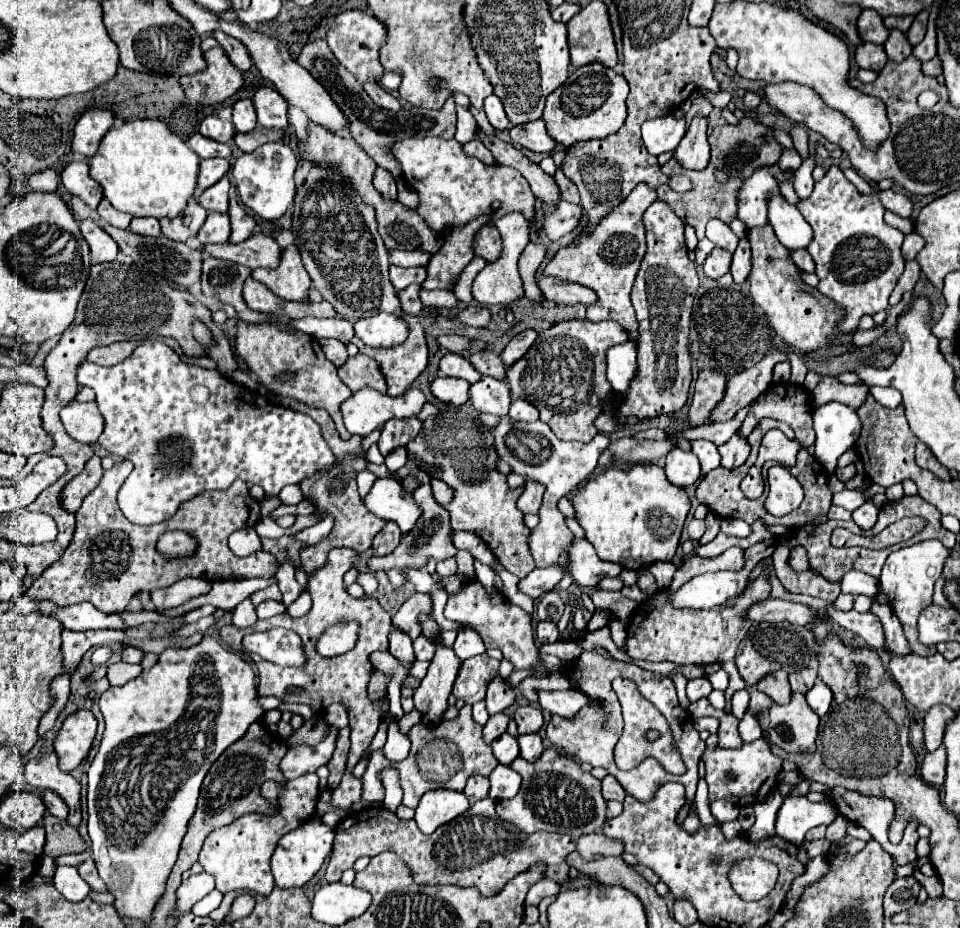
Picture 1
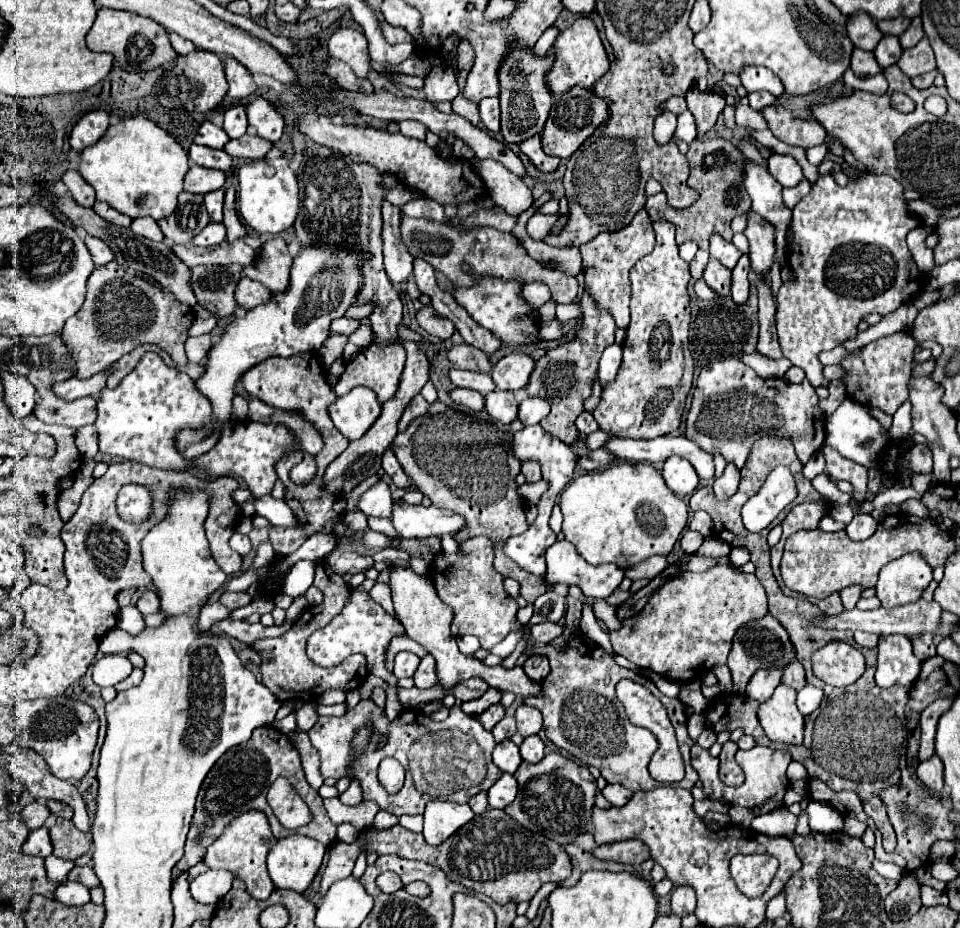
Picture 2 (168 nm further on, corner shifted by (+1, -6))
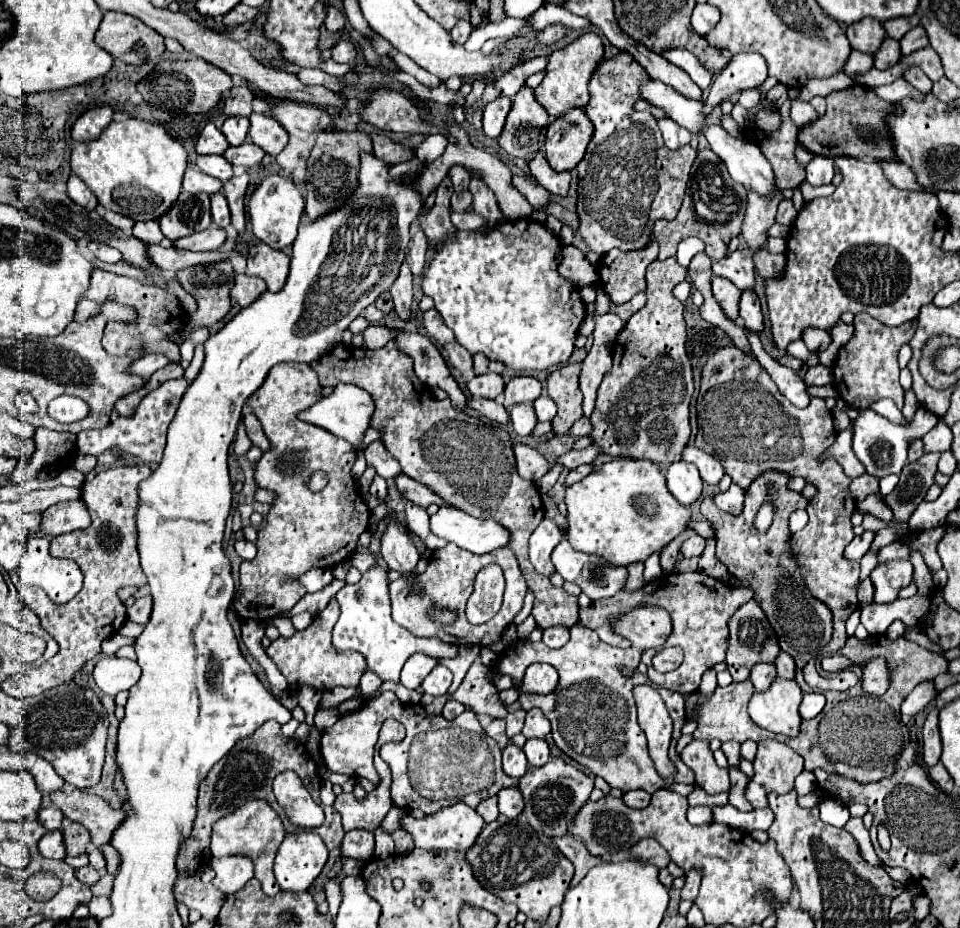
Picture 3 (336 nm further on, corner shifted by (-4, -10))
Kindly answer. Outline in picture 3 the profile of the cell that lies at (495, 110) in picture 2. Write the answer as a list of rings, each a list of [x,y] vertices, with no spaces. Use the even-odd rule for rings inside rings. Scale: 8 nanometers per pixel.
[[[499,96],[497,100],[493,100],[493,102],[489,102],[485,106],[485,112],[483,112],[483,132],[487,136],[497,138],[501,134],[509,108],[511,108],[511,100],[505,98],[505,96]]]

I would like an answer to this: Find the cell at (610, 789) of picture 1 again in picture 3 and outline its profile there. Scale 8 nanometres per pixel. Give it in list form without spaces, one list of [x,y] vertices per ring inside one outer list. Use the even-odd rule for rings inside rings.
[[[631,790],[631,792],[625,792],[623,794],[623,802],[629,806],[629,808],[645,808],[651,800],[651,794],[643,792],[643,790]]]

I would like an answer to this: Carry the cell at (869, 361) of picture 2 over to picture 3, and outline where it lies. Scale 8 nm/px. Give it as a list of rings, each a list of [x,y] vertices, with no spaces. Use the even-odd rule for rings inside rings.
[[[857,314],[853,326],[855,326],[855,336],[845,346],[841,346],[837,362],[833,366],[833,376],[835,376],[833,382],[839,396],[847,402],[847,406],[861,410],[869,408],[873,402],[881,398],[891,398],[897,404],[897,408],[903,408],[905,390],[899,384],[897,354],[901,344],[909,344],[909,340],[913,338],[915,322],[905,322],[901,326],[889,328],[879,320],[871,318],[869,314]],[[865,326],[873,328],[865,334]]]

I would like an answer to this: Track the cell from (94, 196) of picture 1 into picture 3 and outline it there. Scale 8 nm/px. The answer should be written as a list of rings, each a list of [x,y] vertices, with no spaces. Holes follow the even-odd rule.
[[[71,174],[69,182],[67,182],[67,194],[69,194],[69,198],[71,198],[75,204],[79,204],[79,206],[83,206],[83,208],[87,208],[87,210],[95,210],[95,206],[97,206],[97,196],[85,186],[83,180],[81,180],[79,176],[75,176],[75,174]]]

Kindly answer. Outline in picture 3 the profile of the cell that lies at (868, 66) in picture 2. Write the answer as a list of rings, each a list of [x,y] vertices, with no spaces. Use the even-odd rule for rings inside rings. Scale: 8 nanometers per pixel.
[[[853,50],[851,56],[847,58],[847,64],[845,64],[845,74],[855,78],[859,74],[865,74],[873,68],[873,56],[871,54],[863,54],[859,50]]]

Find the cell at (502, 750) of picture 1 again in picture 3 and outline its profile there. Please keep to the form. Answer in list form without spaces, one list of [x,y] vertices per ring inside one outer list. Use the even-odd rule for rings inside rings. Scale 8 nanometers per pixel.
[[[509,742],[503,748],[503,770],[507,776],[521,778],[527,772],[527,758],[519,746]]]

